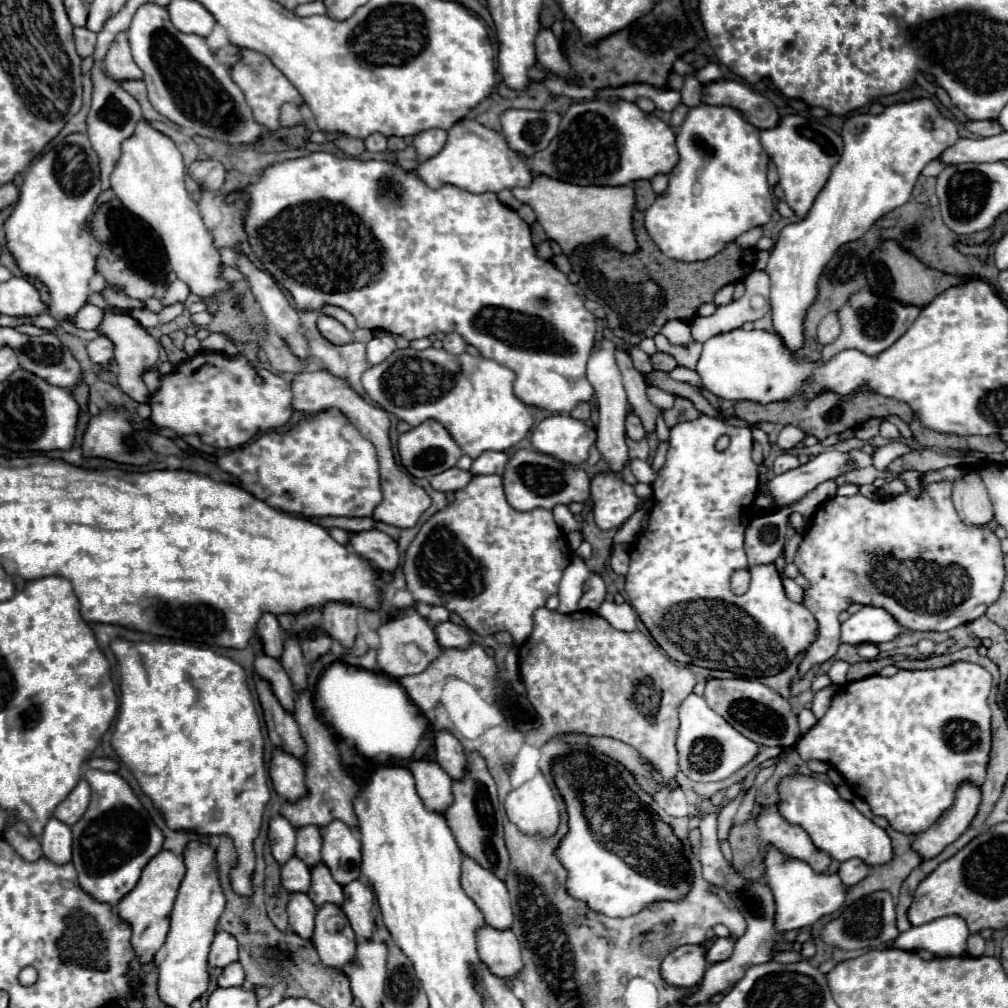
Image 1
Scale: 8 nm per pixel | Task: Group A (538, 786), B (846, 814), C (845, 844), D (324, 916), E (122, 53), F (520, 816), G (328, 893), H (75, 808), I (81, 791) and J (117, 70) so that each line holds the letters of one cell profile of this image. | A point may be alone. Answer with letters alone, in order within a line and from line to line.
A F
B C
D
E J
G
H I

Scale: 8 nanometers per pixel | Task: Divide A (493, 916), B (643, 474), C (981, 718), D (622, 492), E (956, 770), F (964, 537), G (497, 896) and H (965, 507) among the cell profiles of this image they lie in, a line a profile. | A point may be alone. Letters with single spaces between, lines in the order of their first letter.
A G
B
C E
D
F
H

